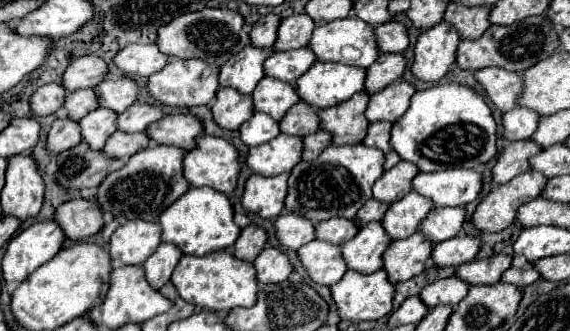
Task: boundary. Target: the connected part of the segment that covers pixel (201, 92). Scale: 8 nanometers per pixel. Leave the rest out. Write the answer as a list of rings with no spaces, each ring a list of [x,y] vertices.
[[[171,59],[167,63],[167,67],[161,73],[153,73],[147,81],[147,89],[151,91],[151,95],[167,107],[193,107],[193,105],[209,105],[217,91],[221,89],[219,85],[219,67],[217,65],[209,65],[205,61],[197,61],[197,59]]]

